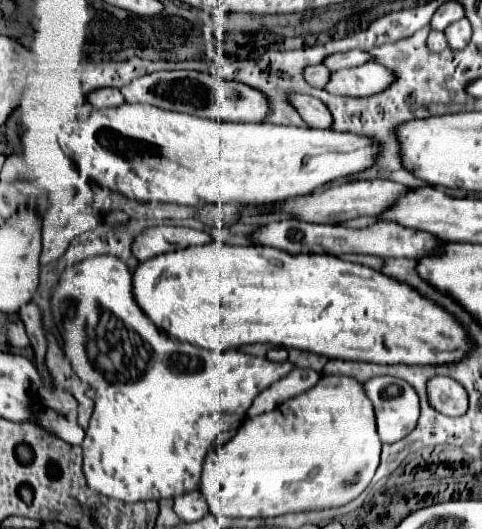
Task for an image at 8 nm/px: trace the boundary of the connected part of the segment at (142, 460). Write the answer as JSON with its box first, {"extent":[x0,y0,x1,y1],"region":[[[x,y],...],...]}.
{"extent":[51,255,293,503],"region":[[[99,255],[99,257],[89,257],[87,261],[79,261],[71,267],[67,267],[63,273],[61,273],[61,279],[57,281],[57,285],[53,287],[53,293],[51,293],[51,313],[53,313],[53,319],[55,319],[55,303],[77,303],[77,315],[81,319],[85,319],[85,335],[87,335],[87,341],[83,343],[83,347],[73,347],[69,351],[69,363],[73,365],[73,371],[75,375],[89,383],[95,391],[95,409],[93,409],[93,415],[89,419],[89,427],[85,431],[85,439],[81,443],[83,447],[83,475],[87,479],[87,485],[105,495],[105,497],[111,497],[111,499],[117,499],[117,501],[123,501],[123,503],[137,503],[137,501],[147,501],[147,499],[171,499],[171,497],[179,497],[183,493],[189,493],[189,491],[195,491],[199,489],[199,475],[201,475],[201,465],[203,465],[203,459],[207,455],[207,451],[213,447],[215,439],[219,433],[223,431],[231,431],[231,429],[237,429],[243,419],[247,417],[247,409],[251,407],[253,399],[263,391],[267,389],[271,383],[279,381],[281,377],[285,377],[293,365],[289,361],[283,361],[283,363],[273,363],[269,359],[263,359],[263,357],[253,357],[253,355],[247,355],[247,353],[241,353],[241,351],[225,351],[225,353],[215,353],[215,351],[207,351],[207,349],[201,349],[201,347],[193,347],[189,343],[183,343],[183,341],[177,341],[177,339],[171,339],[167,333],[161,333],[147,317],[145,313],[137,307],[135,299],[133,299],[133,291],[131,291],[131,273],[127,269],[127,265],[123,261],[119,261],[117,257],[109,257],[109,255]]]}

